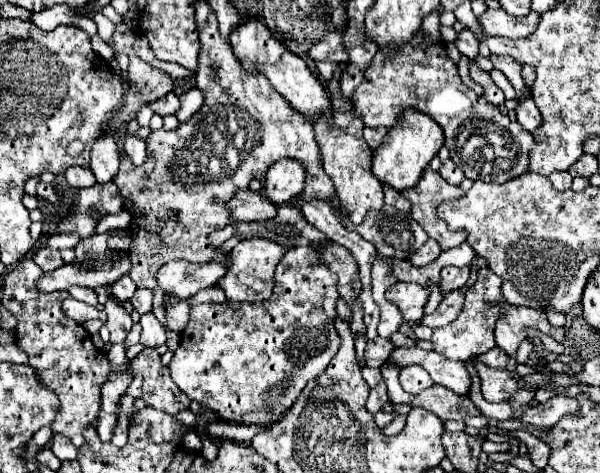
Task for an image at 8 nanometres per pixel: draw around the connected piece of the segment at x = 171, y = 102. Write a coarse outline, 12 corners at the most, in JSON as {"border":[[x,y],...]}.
{"border":[[176,93],[152,101],[158,115],[174,115],[180,109]]}

